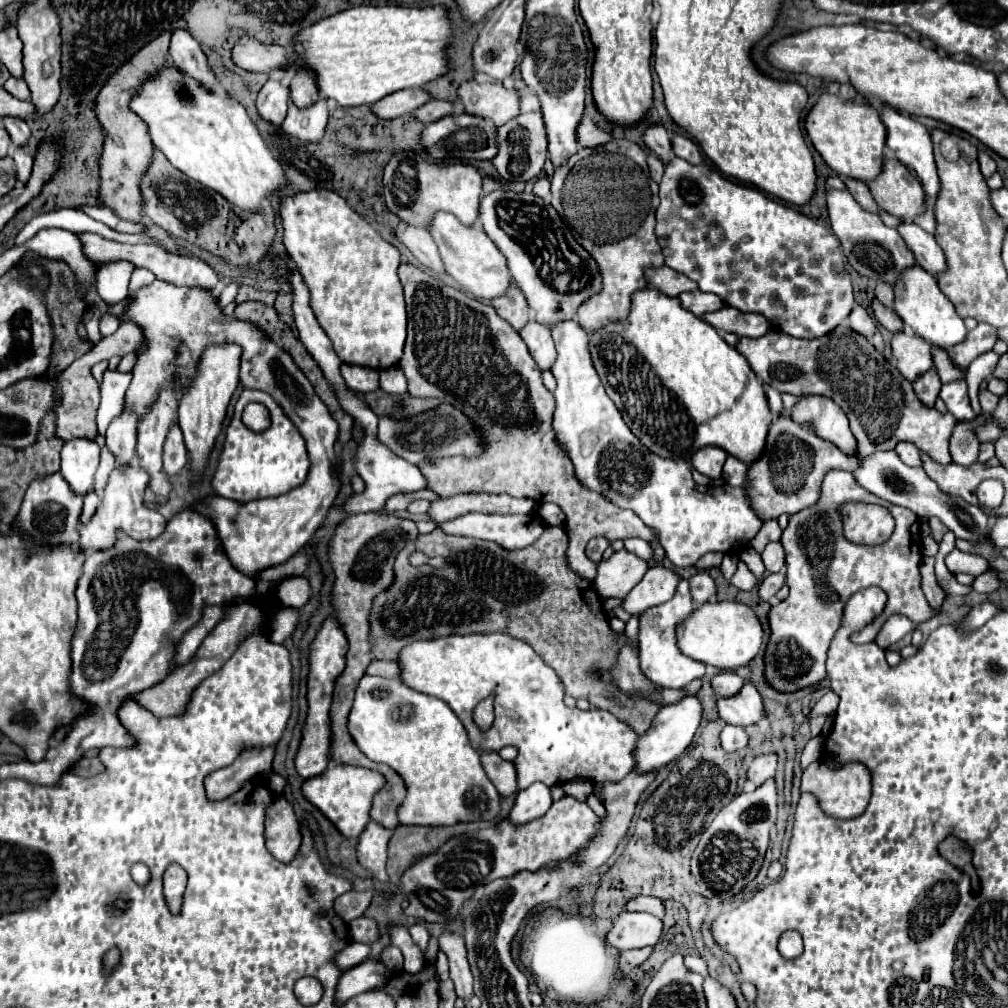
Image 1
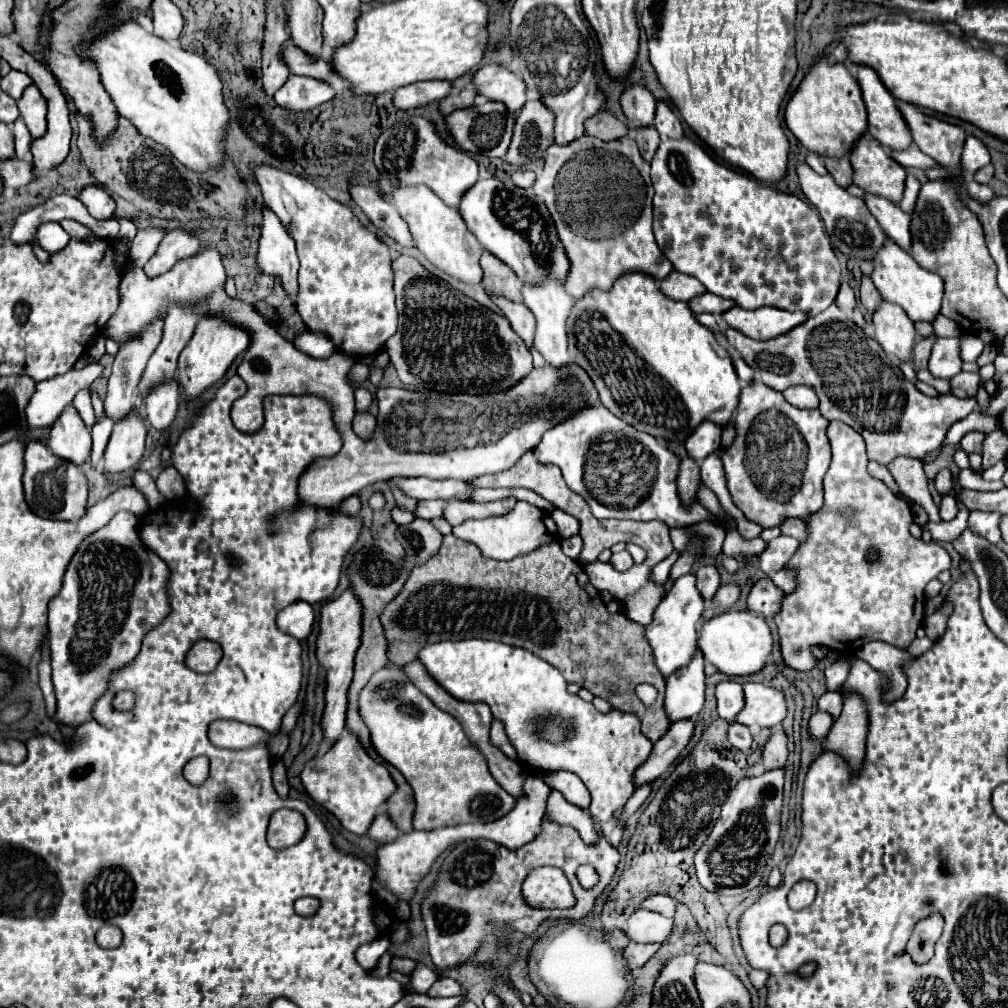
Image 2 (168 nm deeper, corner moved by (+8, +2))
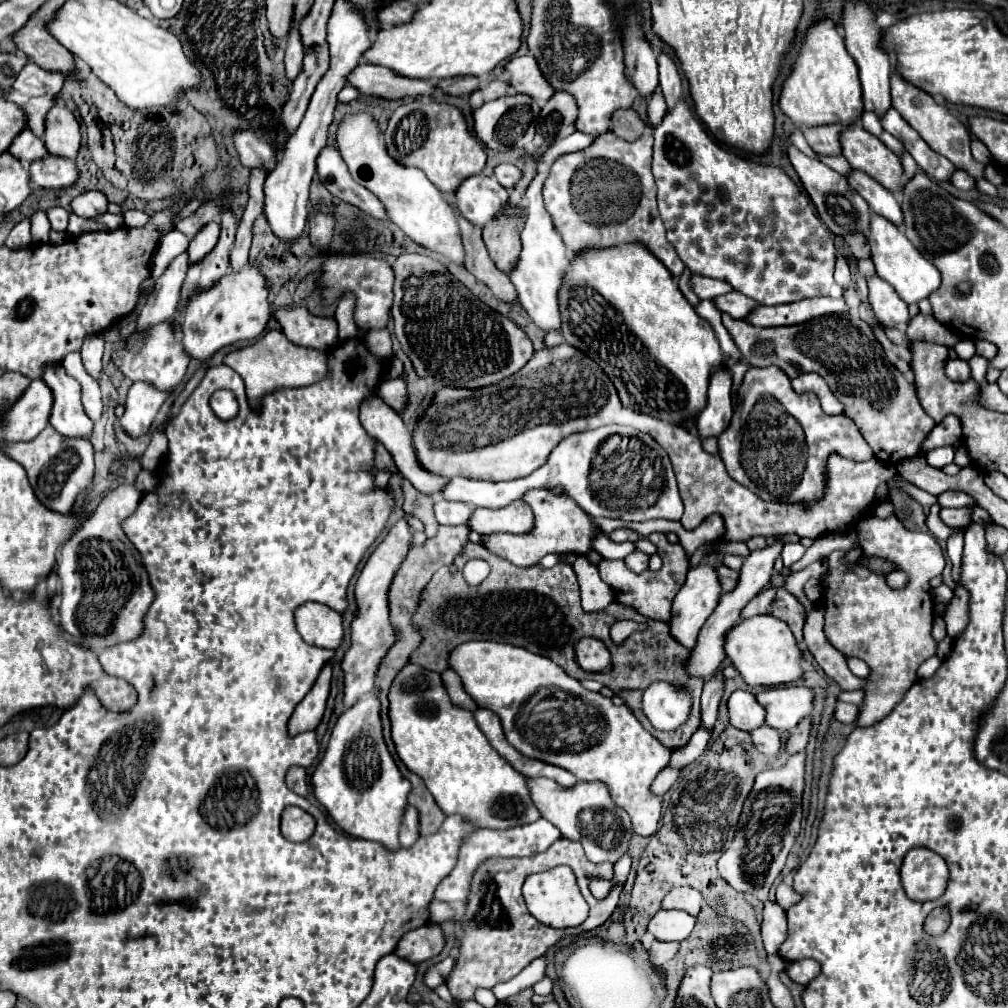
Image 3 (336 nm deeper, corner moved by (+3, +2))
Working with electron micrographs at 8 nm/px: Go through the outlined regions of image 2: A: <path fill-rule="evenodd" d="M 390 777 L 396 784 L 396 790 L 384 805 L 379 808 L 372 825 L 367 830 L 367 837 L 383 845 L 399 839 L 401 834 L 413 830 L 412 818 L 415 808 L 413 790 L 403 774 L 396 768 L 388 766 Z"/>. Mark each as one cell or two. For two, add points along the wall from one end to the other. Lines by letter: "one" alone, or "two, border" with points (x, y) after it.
A: two, border (384, 808), (390, 820), (401, 833)

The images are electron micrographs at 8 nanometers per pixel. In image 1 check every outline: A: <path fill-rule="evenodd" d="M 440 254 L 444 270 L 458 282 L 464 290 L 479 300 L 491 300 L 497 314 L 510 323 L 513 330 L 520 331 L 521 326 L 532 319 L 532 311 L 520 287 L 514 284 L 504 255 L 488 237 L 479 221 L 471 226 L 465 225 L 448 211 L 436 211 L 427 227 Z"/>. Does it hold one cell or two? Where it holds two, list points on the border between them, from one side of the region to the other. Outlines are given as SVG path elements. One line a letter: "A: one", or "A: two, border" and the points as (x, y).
A: two, border (513, 284), (502, 293), (491, 300)

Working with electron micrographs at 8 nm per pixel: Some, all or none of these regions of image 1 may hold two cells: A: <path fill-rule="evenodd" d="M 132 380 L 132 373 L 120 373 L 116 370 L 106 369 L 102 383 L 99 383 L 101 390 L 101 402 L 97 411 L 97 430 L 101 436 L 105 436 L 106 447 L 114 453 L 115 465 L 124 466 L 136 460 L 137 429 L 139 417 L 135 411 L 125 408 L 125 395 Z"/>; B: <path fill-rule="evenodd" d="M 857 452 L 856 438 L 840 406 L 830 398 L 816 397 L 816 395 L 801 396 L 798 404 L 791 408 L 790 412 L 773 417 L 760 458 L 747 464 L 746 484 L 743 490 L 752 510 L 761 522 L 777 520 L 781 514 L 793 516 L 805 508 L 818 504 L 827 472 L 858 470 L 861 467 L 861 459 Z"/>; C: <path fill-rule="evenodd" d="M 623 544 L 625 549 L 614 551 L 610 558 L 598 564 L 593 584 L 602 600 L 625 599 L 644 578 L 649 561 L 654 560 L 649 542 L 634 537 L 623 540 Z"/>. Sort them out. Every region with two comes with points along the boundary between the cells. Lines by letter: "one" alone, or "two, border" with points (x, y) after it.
A: two, border (124, 408), (109, 422), (105, 429), (105, 435)
B: two, border (790, 412), (796, 421), (810, 424), (818, 435), (830, 441), (843, 453), (856, 455)
C: two, border (624, 549), (631, 551), (647, 563)

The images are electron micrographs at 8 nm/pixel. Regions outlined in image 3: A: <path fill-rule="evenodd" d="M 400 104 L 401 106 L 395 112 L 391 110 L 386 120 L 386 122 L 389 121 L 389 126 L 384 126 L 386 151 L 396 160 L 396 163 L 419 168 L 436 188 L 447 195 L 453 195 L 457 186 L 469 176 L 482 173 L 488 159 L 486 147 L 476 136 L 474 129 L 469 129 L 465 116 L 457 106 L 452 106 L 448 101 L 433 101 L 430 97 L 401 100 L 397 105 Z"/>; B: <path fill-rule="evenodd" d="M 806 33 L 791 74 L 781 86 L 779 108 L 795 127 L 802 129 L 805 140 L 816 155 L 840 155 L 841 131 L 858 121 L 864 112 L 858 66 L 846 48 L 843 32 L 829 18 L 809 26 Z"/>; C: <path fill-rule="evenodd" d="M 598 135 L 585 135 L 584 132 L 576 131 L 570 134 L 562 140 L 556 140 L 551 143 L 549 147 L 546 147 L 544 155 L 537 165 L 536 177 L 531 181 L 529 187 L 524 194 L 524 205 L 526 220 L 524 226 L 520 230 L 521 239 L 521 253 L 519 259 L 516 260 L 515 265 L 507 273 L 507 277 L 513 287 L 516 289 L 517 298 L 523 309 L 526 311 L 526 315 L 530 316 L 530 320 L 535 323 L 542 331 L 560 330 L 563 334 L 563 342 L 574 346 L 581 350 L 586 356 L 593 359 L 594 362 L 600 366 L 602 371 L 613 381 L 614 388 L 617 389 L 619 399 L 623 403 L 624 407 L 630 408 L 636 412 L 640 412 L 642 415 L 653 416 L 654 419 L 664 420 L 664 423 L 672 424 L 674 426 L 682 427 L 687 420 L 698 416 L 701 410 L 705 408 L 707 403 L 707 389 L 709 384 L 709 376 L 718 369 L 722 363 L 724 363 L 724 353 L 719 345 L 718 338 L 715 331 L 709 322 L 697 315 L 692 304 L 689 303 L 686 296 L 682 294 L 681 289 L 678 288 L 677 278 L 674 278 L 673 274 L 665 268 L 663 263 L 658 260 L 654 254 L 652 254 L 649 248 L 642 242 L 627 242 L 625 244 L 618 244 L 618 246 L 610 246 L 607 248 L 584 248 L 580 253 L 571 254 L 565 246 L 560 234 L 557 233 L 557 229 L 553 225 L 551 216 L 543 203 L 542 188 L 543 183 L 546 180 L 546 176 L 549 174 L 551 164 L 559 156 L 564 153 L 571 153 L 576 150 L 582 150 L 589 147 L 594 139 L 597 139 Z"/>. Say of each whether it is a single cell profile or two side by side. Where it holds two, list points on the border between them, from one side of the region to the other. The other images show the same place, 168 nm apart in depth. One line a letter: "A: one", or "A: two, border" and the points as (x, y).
A: one
B: two, border (800, 127), (827, 123), (840, 123), (843, 127)
C: two, border (571, 254), (569, 256), (568, 268), (563, 274), (557, 295), (560, 315), (559, 329)

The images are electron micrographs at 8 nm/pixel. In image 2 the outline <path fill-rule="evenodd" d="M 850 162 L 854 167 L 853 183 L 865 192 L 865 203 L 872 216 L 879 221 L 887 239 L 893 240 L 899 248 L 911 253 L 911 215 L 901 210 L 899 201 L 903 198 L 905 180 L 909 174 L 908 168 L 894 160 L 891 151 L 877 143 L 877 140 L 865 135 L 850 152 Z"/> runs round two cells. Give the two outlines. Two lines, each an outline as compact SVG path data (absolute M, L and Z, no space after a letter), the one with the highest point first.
M865 135L858 139L849 159L854 167L853 183L857 187L865 194L899 204L909 170L894 160L889 149Z
M865 195L865 203L872 216L879 221L887 239L893 240L899 248L911 253L911 215L901 210L899 204L879 196Z

